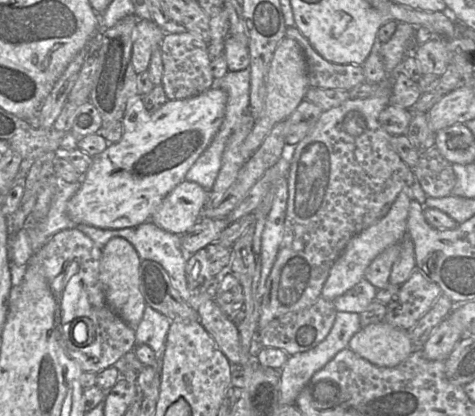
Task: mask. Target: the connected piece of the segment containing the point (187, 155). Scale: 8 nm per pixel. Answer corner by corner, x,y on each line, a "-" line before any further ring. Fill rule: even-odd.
210,88
187,99
167,100
152,113
146,110
140,95
130,98
122,119
122,138
117,143
109,144
102,153
93,157
90,168
83,174
79,190
68,201
69,218
76,224
100,229
136,227
149,221
166,195
185,179
188,170
217,134
224,119
226,104
226,92
217,88

